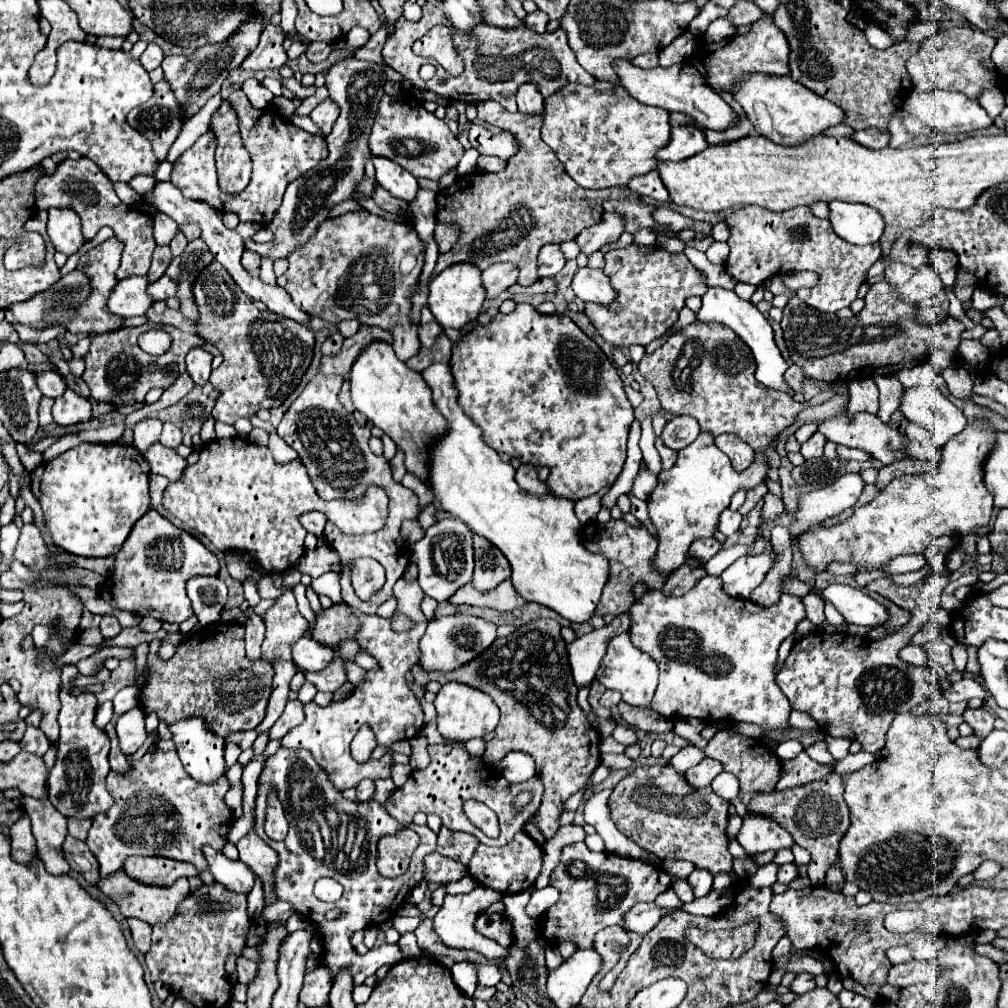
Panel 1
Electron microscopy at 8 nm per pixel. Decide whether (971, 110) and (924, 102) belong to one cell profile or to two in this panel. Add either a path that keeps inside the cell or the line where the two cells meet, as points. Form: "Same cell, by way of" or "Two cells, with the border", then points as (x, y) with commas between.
Same cell, by way of (952, 105)

